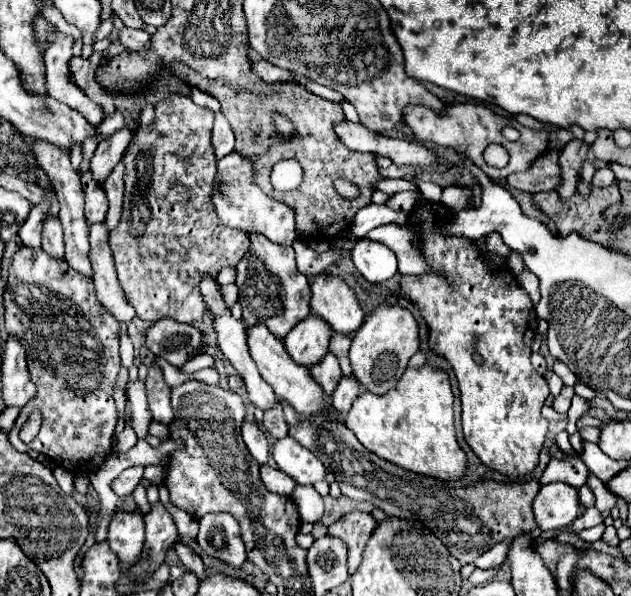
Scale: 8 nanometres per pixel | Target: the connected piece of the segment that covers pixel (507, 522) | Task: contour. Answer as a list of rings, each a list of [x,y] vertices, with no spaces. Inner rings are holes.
[[[278,399],[278,403],[284,409],[284,419],[290,429],[288,435],[310,449],[322,461],[322,465],[334,475],[346,497],[356,501],[370,501],[392,517],[424,523],[462,565],[472,563],[504,537],[516,537],[538,529],[532,511],[536,489],[540,489],[540,483],[536,479],[528,479],[522,483],[484,481],[476,487],[444,485],[444,481],[440,479],[408,473],[370,453],[354,437],[354,433],[346,429],[344,419],[336,409],[326,409],[314,419],[304,419],[300,413],[296,413],[296,409],[292,409],[292,405],[288,405],[288,401]]]

